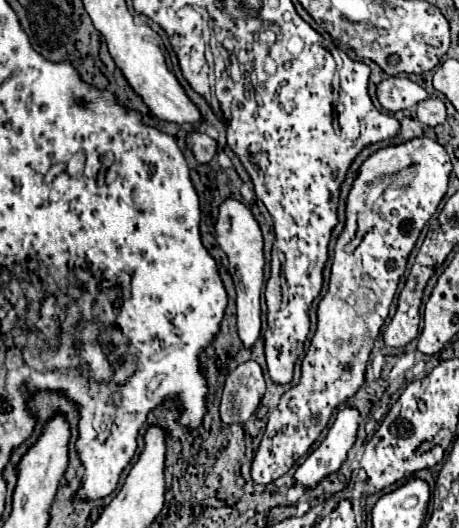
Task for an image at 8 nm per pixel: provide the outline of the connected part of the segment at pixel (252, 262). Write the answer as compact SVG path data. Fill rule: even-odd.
M226 199L220 205L220 217L216 223L216 241L224 249L230 261L230 275L236 285L238 305L238 335L246 349L250 349L260 337L260 295L264 285L264 255L262 255L262 233L252 217L250 209L236 199Z

